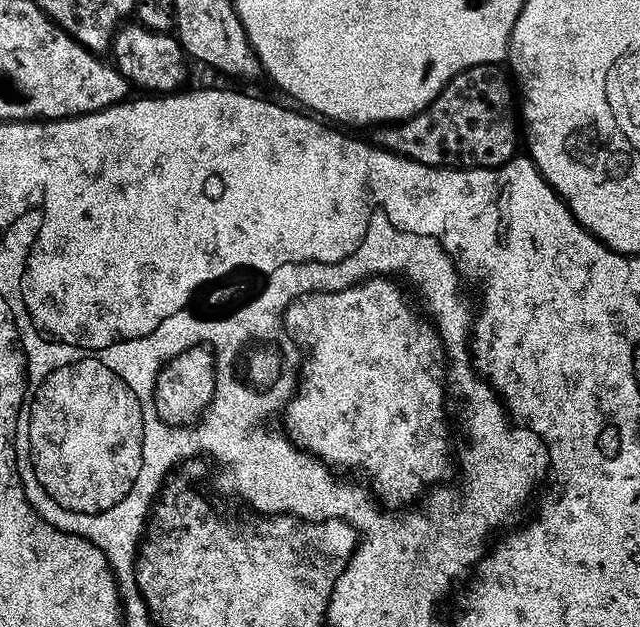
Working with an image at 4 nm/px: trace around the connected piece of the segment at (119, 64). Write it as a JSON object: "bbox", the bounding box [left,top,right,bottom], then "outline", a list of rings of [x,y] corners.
{"bbox":[110,22,188,94],"outline":[[[135,22],[125,23],[114,33],[110,52],[116,55],[114,67],[128,79],[129,85],[133,89],[145,88],[148,94],[175,93],[188,76],[188,68],[184,65],[186,53],[175,35],[155,32]]]}

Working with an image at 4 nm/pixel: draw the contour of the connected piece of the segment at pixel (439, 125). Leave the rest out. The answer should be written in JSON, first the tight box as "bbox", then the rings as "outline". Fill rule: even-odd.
{"bbox":[375,62,518,168],"outline":[[[478,62],[473,68],[457,71],[446,87],[421,112],[416,112],[409,120],[377,127],[375,143],[388,152],[404,156],[408,160],[416,160],[431,168],[499,168],[517,155],[516,136],[518,140],[518,124],[517,121],[516,124],[512,121],[514,88],[506,72],[505,76],[502,69],[484,62]]]}

